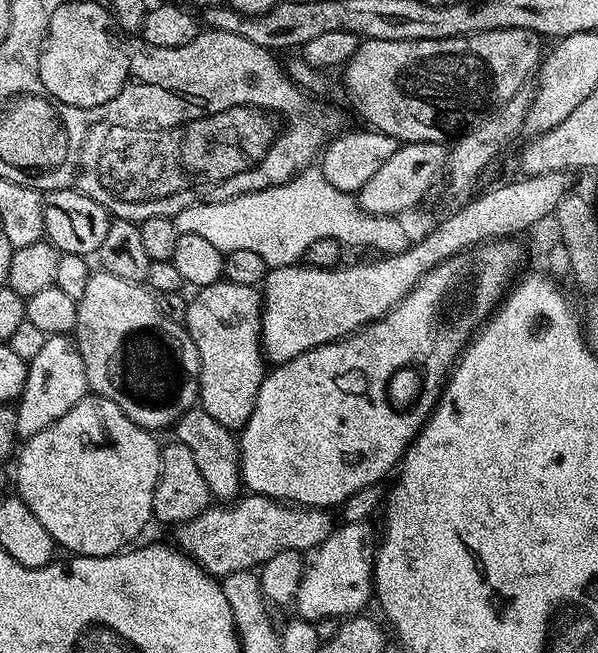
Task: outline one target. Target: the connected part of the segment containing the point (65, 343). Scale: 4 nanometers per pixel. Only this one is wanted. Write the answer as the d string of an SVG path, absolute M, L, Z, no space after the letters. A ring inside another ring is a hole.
M49 336L46 346L42 346L42 351L33 360L27 361L27 366L28 377L18 397L19 403L15 405L20 438L46 430L46 426L58 422L62 414L69 412L90 392L86 366L82 362L80 351L68 336Z

